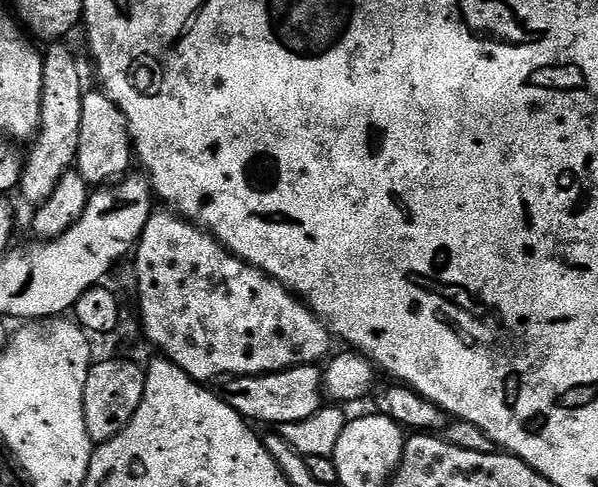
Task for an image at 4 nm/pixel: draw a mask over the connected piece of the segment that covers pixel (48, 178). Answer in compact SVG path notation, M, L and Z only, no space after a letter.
M61 41L54 42L44 52L41 123L31 145L33 149L26 156L19 188L20 195L22 194L27 202L33 203L32 205L40 205L47 201L49 195L56 189L60 179L74 166L77 151L80 149L81 112L85 86L83 86L81 71L74 55L63 44L65 43Z

